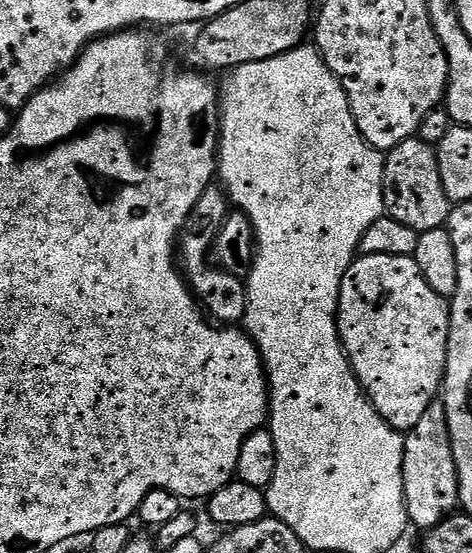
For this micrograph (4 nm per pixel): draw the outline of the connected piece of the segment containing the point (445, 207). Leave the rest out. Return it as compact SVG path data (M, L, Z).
M410 139L388 150L385 159L385 213L399 223L407 223L417 233L440 229L448 222L451 203L443 191L443 179L439 179L437 150L420 139Z

